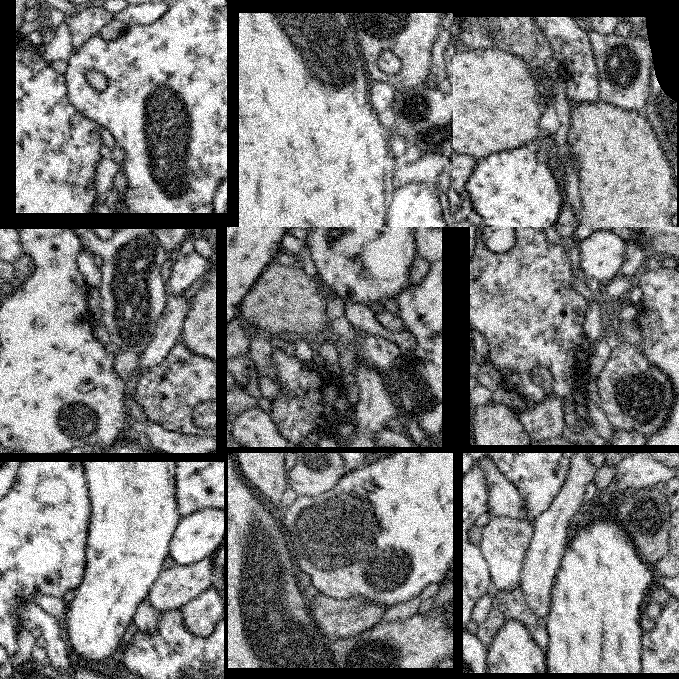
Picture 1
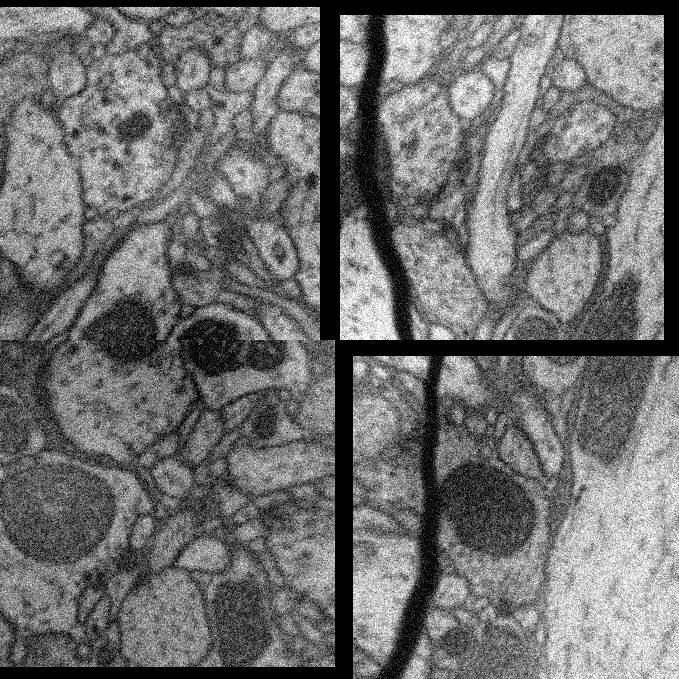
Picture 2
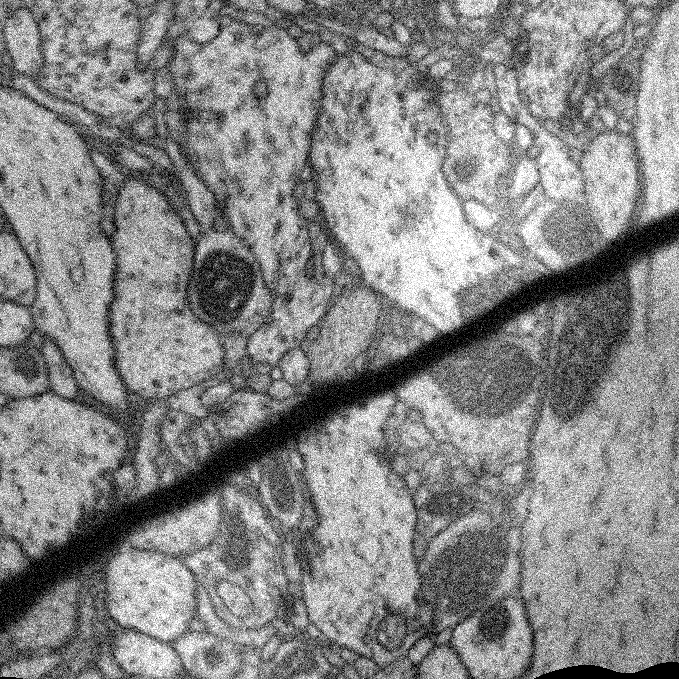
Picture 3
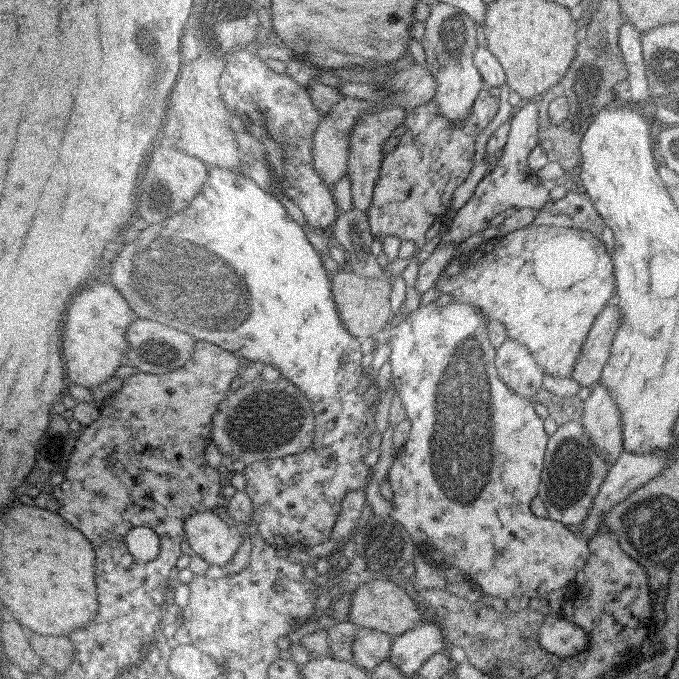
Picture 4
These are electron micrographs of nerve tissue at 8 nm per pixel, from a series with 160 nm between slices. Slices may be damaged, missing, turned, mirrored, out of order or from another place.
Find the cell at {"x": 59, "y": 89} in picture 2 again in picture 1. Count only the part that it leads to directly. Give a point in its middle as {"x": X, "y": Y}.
{"x": 548, "y": 545}

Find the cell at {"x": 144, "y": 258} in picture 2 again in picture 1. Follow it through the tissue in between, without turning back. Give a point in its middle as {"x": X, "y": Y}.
{"x": 34, "y": 542}

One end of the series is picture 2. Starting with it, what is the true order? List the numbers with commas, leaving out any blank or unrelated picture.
2, 3, 1, 4

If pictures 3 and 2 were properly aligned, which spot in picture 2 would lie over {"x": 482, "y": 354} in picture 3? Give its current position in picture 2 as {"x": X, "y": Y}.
{"x": 515, "y": 505}

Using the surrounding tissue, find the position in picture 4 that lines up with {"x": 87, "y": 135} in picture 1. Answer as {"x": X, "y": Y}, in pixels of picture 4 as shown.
{"x": 386, "y": 443}

